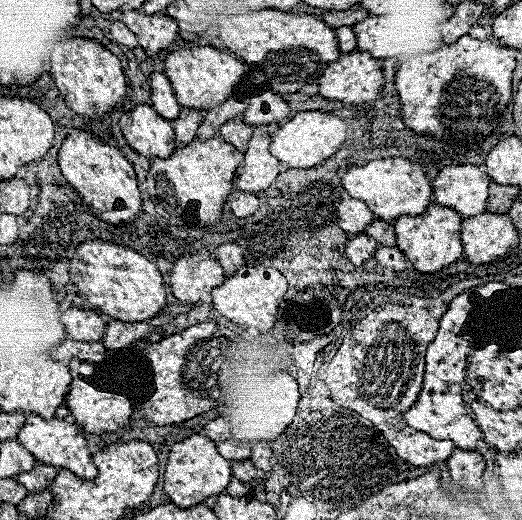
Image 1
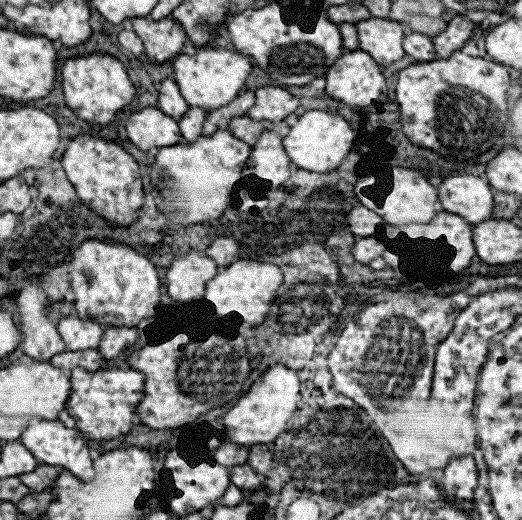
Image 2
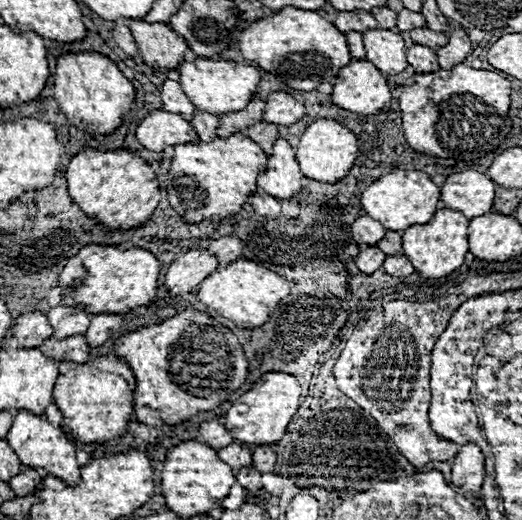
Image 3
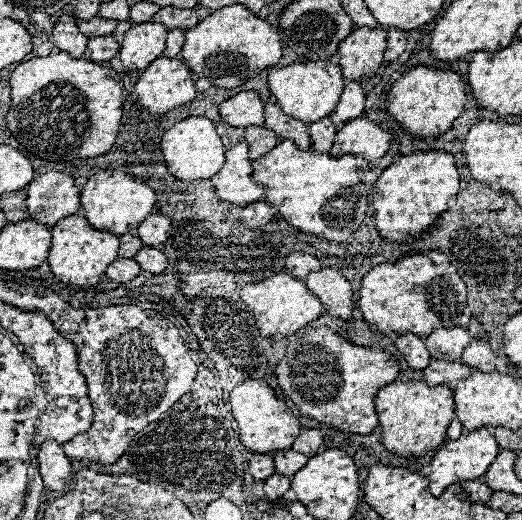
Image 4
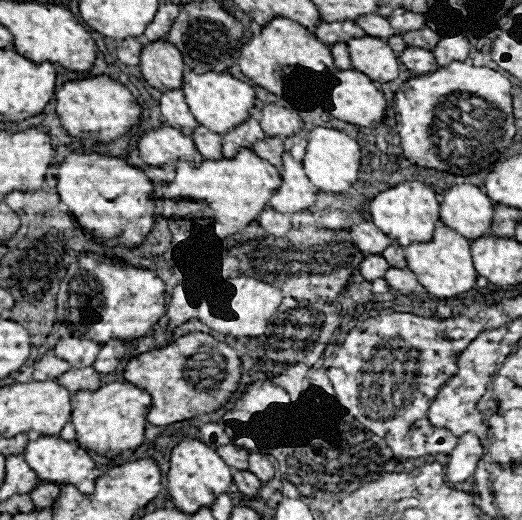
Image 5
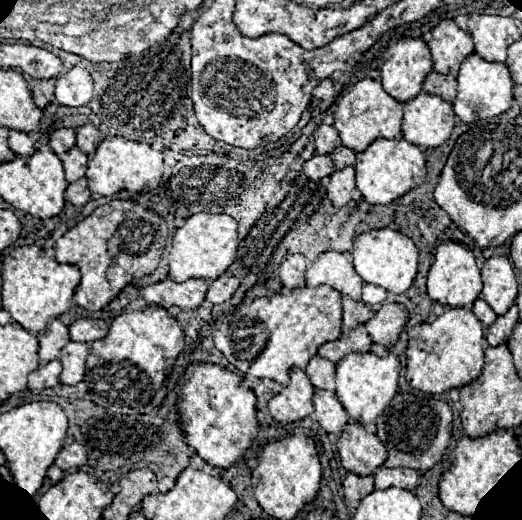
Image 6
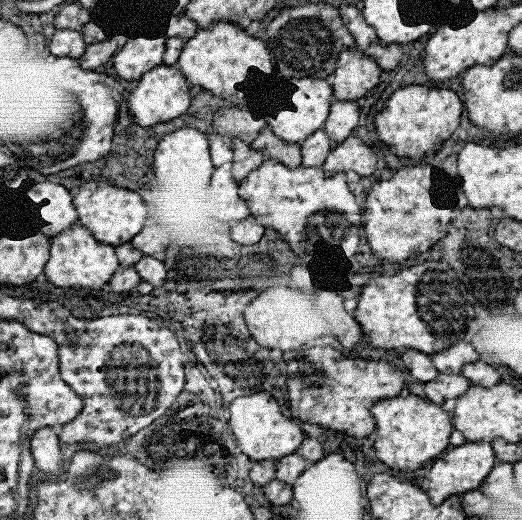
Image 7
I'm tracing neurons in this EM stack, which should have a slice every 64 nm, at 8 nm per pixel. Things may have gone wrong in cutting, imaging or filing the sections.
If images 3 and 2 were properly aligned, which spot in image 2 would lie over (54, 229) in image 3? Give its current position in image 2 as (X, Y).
(53, 220)

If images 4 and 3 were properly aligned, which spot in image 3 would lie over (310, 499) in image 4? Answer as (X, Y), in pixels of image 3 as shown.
(214, 495)

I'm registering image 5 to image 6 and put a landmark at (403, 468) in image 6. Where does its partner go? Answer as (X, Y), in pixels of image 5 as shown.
(173, 28)

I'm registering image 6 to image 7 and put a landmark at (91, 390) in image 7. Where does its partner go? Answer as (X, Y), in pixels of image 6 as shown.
(252, 47)

